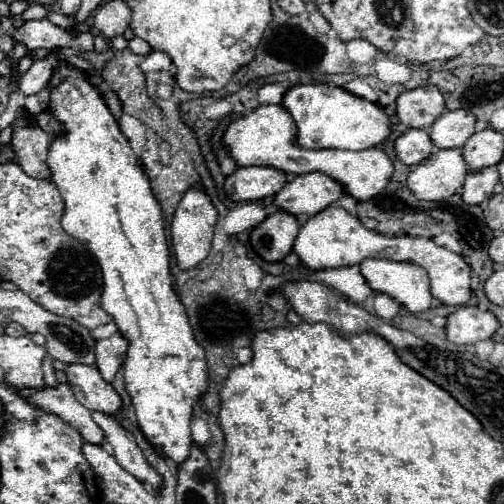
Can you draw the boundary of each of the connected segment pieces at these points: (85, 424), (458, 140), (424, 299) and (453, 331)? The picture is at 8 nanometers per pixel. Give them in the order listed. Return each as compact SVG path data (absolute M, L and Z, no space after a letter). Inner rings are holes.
M59 385L57 389L43 389L43 391L33 391L33 389L23 389L23 397L29 399L29 403L49 411L57 413L65 423L69 423L73 429L81 433L81 437L87 443L93 445L105 445L105 433L97 423L91 419L91 411L77 403L73 391L69 385Z
M467 109L445 111L431 127L431 139L441 149L463 147L469 135L475 133L475 115Z
M365 259L359 267L373 291L387 293L411 313L421 313L431 307L429 275L423 267L409 261L387 259Z
M457 307L447 317L447 339L455 345L473 345L483 339L491 339L501 327L499 319L491 311L479 311L477 307Z

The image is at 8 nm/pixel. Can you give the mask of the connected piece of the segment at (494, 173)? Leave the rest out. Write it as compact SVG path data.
M485 167L481 171L469 171L463 187L463 201L469 205L481 205L495 193L495 185L499 183L497 167Z

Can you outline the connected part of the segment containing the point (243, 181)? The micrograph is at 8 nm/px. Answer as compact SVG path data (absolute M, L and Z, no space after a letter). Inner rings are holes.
M239 167L225 179L225 191L233 201L259 201L281 191L287 175L273 167Z

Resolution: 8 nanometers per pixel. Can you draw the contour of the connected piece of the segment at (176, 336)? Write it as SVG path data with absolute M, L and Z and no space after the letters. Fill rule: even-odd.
M59 63L55 67L49 87L49 111L65 125L65 135L53 139L47 157L47 165L53 173L51 181L57 185L65 201L65 215L61 219L61 225L71 237L83 241L101 265L101 309L105 309L113 317L115 325L129 341L123 375L143 435L151 445L161 445L165 455L171 457L175 463L181 463L187 459L189 447L193 443L189 429L193 403L207 389L207 359L205 349L195 341L185 307L177 291L173 289L173 279L169 273L169 247L165 239L161 207L151 193L149 179L145 177L143 167L137 163L129 141L121 133L99 89L93 87L81 71L67 69L65 63Z

